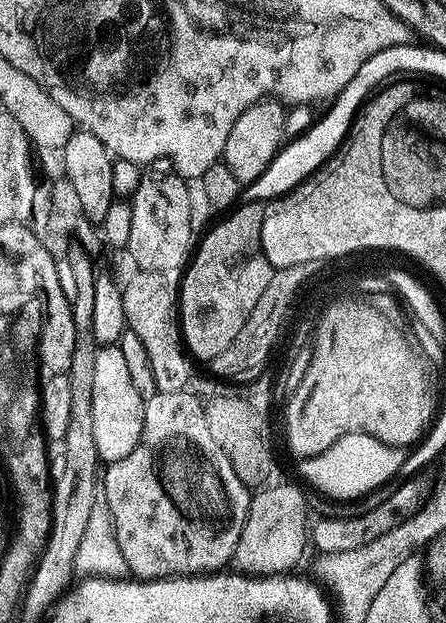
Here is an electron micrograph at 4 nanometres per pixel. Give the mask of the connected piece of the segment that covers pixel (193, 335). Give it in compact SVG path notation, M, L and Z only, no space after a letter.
M245 202L234 207L226 220L221 220L205 237L200 237L187 267L185 277L179 280L179 315L181 317L181 335L185 338L185 347L194 361L210 362L222 355L238 337L239 330L255 309L267 285L270 284L275 269L269 265L269 259L261 250L261 231L265 217L265 204Z

